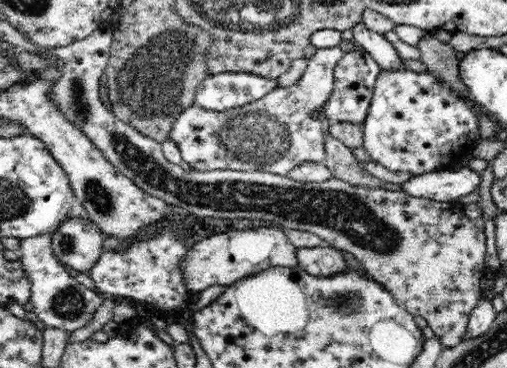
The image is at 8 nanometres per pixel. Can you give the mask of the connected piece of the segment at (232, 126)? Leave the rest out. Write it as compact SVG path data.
M339 46L319 48L307 61L307 70L296 83L278 86L251 104L222 112L202 109L194 104L180 113L167 139L178 145L184 162L200 172L218 169L242 172L263 170L286 177L301 162L322 163L325 160L326 132L332 125L324 114L324 107L334 92L334 70L344 54Z

